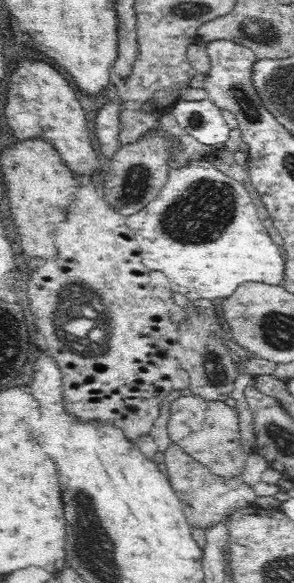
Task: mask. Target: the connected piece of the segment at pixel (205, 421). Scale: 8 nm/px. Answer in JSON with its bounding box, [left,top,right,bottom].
[167,394,248,479]

